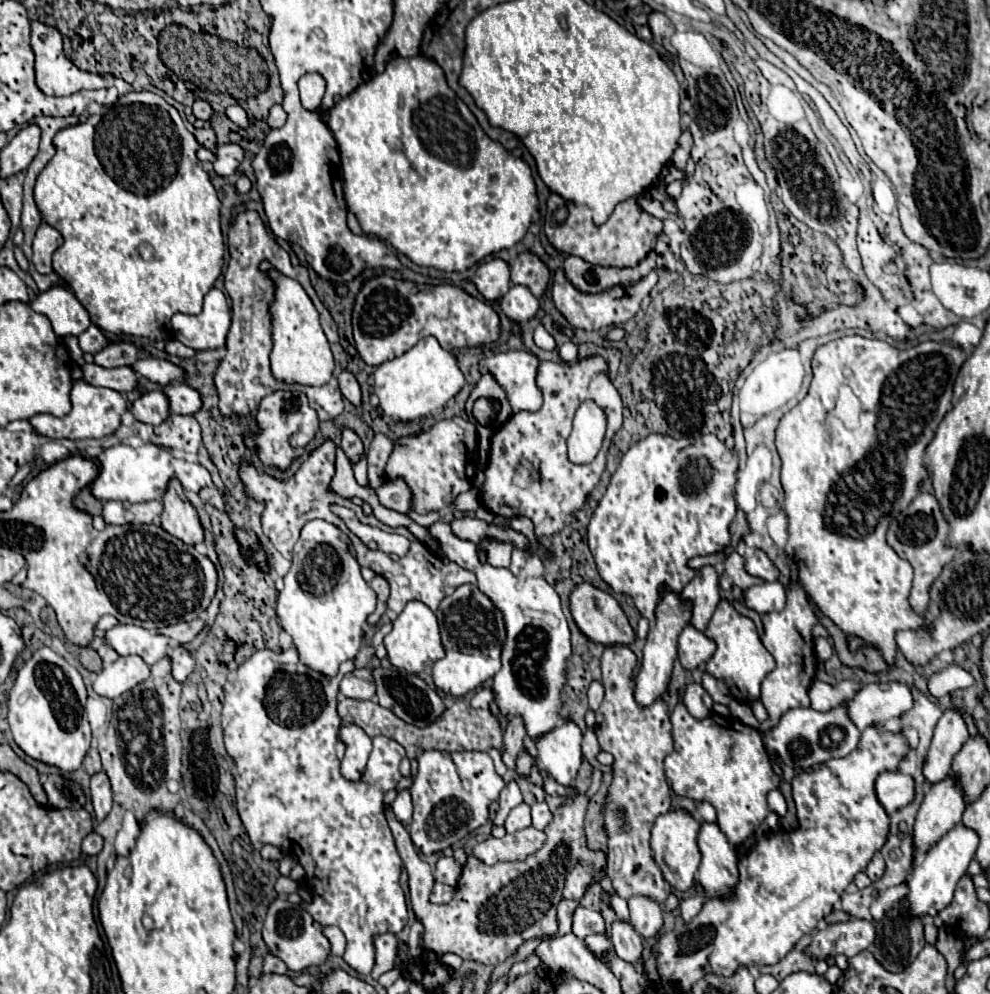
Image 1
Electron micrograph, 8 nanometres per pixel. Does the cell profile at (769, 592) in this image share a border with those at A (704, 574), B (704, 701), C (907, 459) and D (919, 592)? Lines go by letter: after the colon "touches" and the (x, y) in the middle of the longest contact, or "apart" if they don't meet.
A: apart
B: apart
C: touches (783, 607)
D: apart

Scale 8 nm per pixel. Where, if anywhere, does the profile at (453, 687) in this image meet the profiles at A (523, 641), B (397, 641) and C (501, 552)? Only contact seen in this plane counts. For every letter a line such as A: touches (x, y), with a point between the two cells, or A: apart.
A: touches (504, 625)
B: touches (440, 641)
C: apart

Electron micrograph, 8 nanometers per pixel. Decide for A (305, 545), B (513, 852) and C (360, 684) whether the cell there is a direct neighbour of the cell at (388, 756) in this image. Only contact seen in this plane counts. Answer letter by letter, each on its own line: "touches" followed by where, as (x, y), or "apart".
A: touches (316, 670)
B: apart
C: touches (341, 679)

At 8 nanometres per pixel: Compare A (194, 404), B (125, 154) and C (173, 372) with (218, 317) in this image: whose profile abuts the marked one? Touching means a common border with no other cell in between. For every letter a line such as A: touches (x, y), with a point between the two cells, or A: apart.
A: apart
B: touches (189, 313)
C: apart

